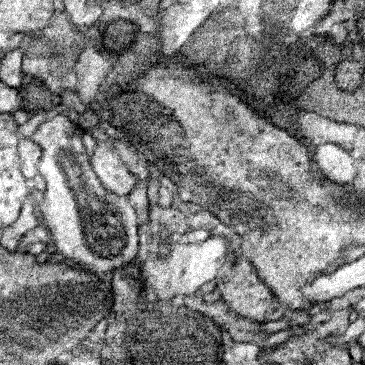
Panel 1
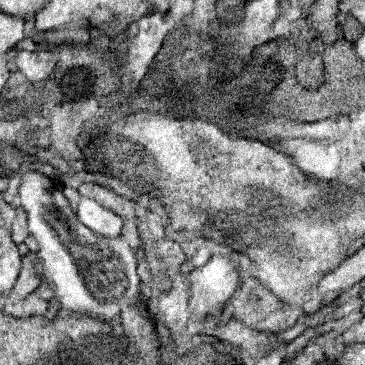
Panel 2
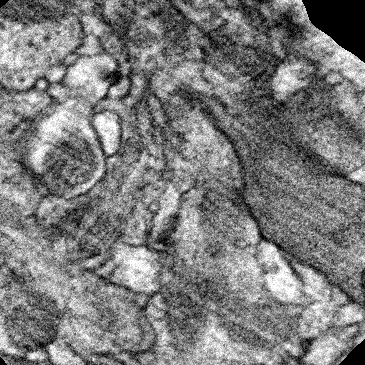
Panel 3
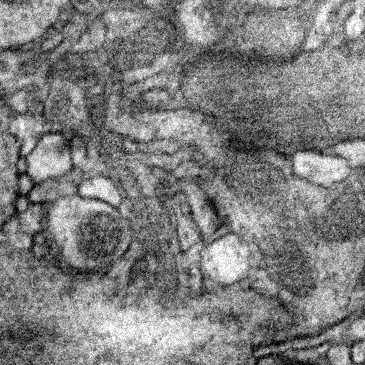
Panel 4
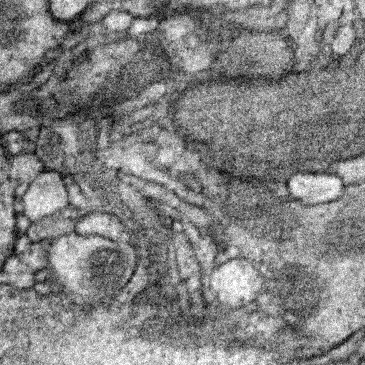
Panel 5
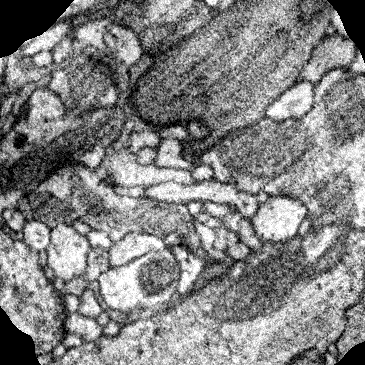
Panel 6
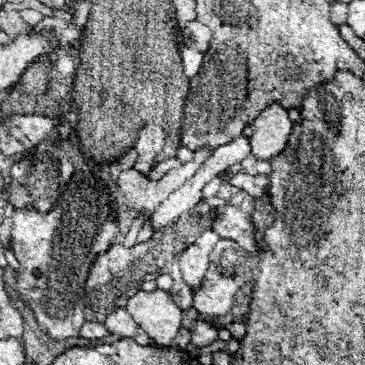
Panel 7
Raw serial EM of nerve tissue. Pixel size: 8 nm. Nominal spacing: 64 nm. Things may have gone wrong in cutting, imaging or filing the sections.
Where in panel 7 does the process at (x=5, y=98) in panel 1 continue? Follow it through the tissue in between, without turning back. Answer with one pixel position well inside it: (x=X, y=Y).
(x=120, y=323)

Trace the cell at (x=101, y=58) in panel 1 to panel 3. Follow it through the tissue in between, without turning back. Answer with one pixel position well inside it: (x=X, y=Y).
(x=165, y=81)

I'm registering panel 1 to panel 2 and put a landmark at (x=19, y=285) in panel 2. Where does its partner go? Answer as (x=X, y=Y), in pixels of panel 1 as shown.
(x=20, y=220)

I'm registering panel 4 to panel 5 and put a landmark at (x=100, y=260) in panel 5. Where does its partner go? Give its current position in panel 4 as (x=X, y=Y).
(x=101, y=225)

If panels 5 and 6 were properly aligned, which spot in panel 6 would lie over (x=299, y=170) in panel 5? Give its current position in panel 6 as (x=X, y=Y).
(x=269, y=97)

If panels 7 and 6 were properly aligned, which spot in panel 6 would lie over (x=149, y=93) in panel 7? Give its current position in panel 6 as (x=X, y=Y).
(x=228, y=97)

